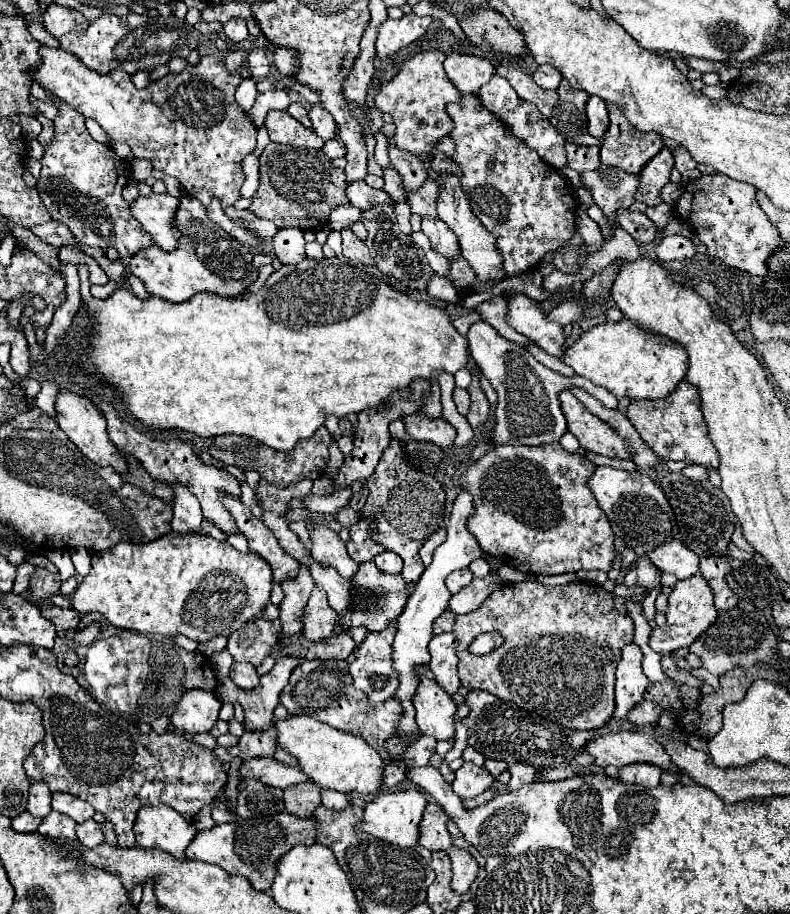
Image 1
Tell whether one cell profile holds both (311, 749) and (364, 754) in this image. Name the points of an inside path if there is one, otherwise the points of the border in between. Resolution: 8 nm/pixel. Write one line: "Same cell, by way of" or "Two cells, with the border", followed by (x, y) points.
Same cell, by way of (337, 760)

